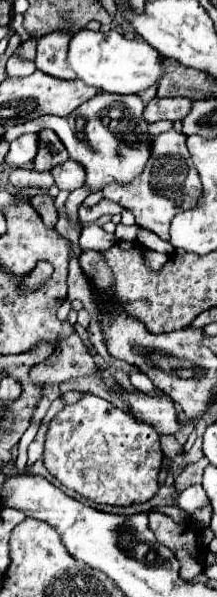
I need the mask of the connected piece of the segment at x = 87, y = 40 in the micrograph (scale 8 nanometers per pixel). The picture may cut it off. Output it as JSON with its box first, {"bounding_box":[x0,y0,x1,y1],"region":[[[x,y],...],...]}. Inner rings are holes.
{"bounding_box":[68,30,162,94],"region":[[[80,30],[70,38],[70,50],[68,50],[68,62],[70,70],[84,80],[88,86],[102,88],[110,94],[140,94],[148,86],[156,84],[162,78],[162,56],[156,48],[146,44],[144,40],[126,40],[120,32],[108,30],[108,32],[92,32],[92,30]]]}

